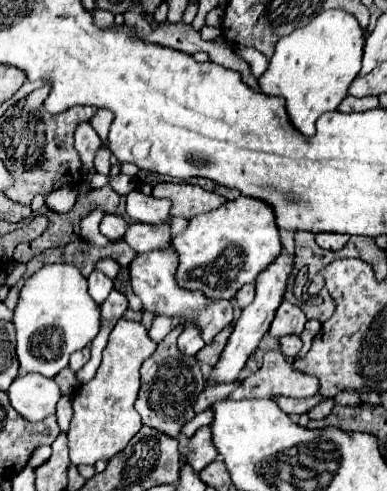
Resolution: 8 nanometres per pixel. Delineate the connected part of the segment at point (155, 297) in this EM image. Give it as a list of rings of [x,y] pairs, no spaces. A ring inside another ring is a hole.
[[[174,246],[160,250],[150,250],[144,254],[136,254],[136,258],[130,264],[130,282],[134,294],[142,300],[142,306],[152,316],[178,316],[192,324],[196,324],[202,332],[202,338],[206,344],[212,342],[212,338],[232,322],[232,304],[228,300],[210,300],[206,302],[206,294],[198,290],[186,290],[176,282],[176,270],[178,270],[178,254]]]

